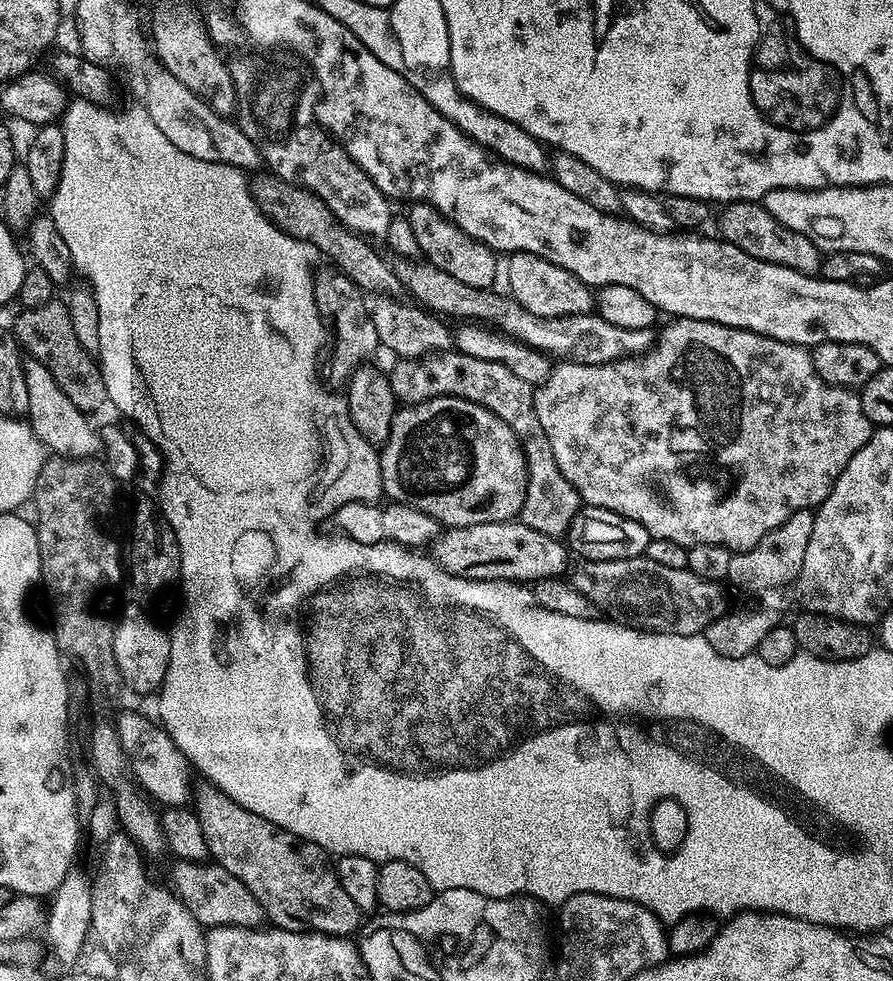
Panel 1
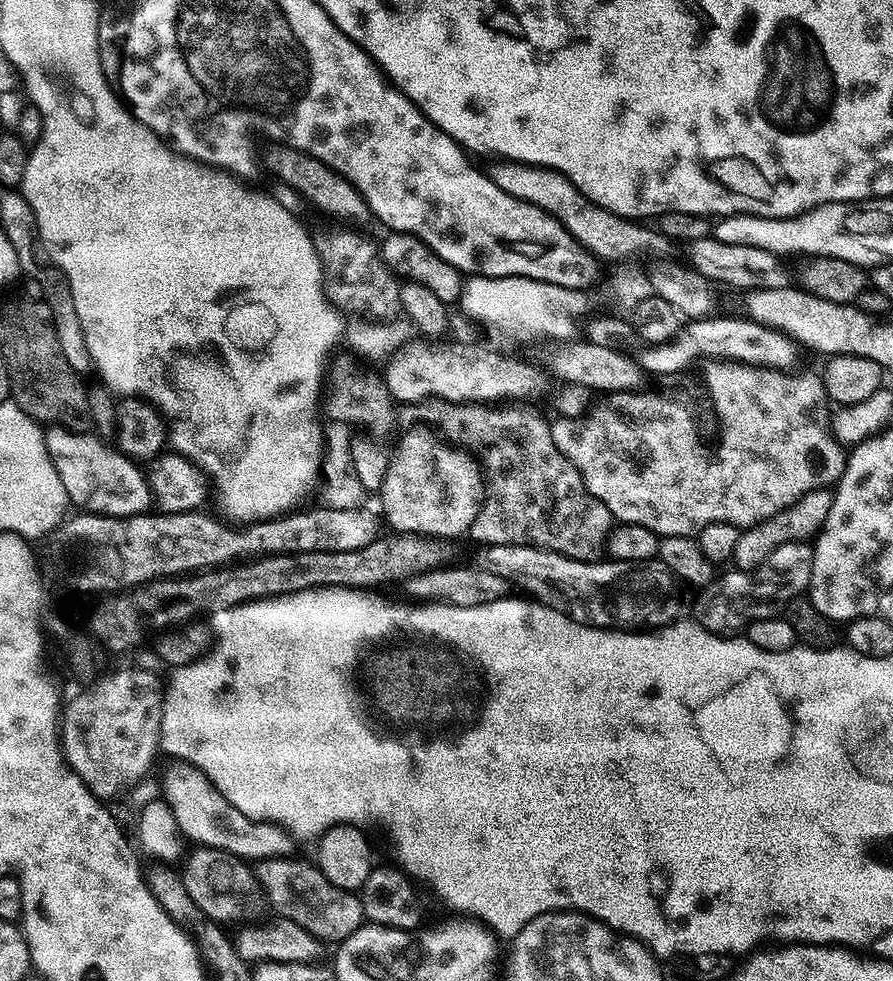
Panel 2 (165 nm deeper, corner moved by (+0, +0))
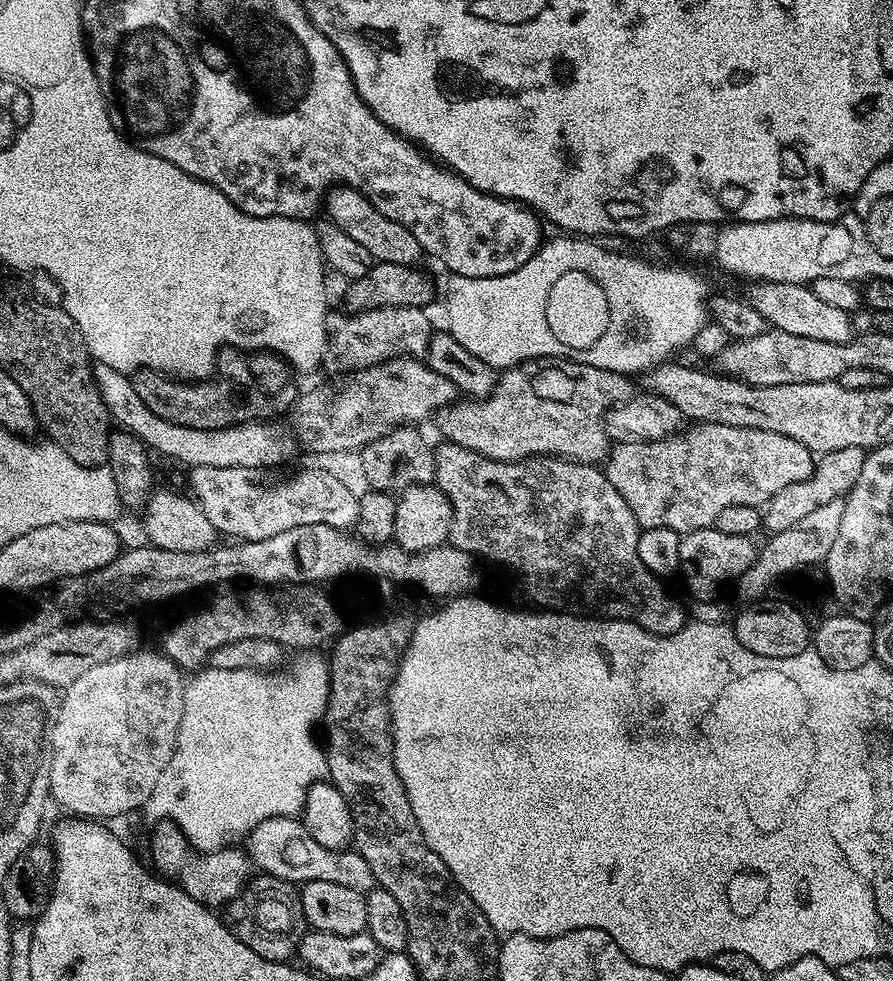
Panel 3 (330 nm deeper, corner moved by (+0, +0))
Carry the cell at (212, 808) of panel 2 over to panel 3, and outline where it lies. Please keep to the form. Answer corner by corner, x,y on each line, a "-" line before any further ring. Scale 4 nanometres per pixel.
296,816
272,817
262,822
246,836
246,852
253,865
261,873
283,880
292,886
306,882
338,882
338,886
350,886
362,893
377,887
366,858
359,850
330,850
314,842
314,834
305,826
303,819

